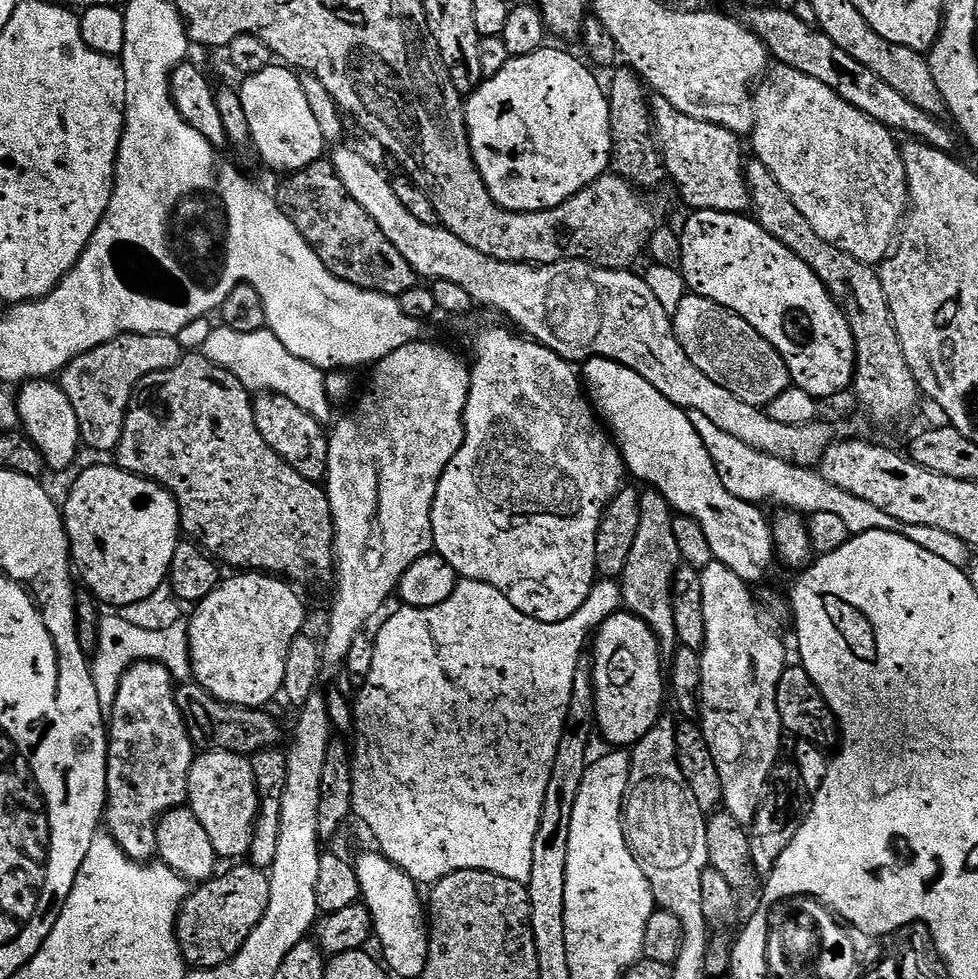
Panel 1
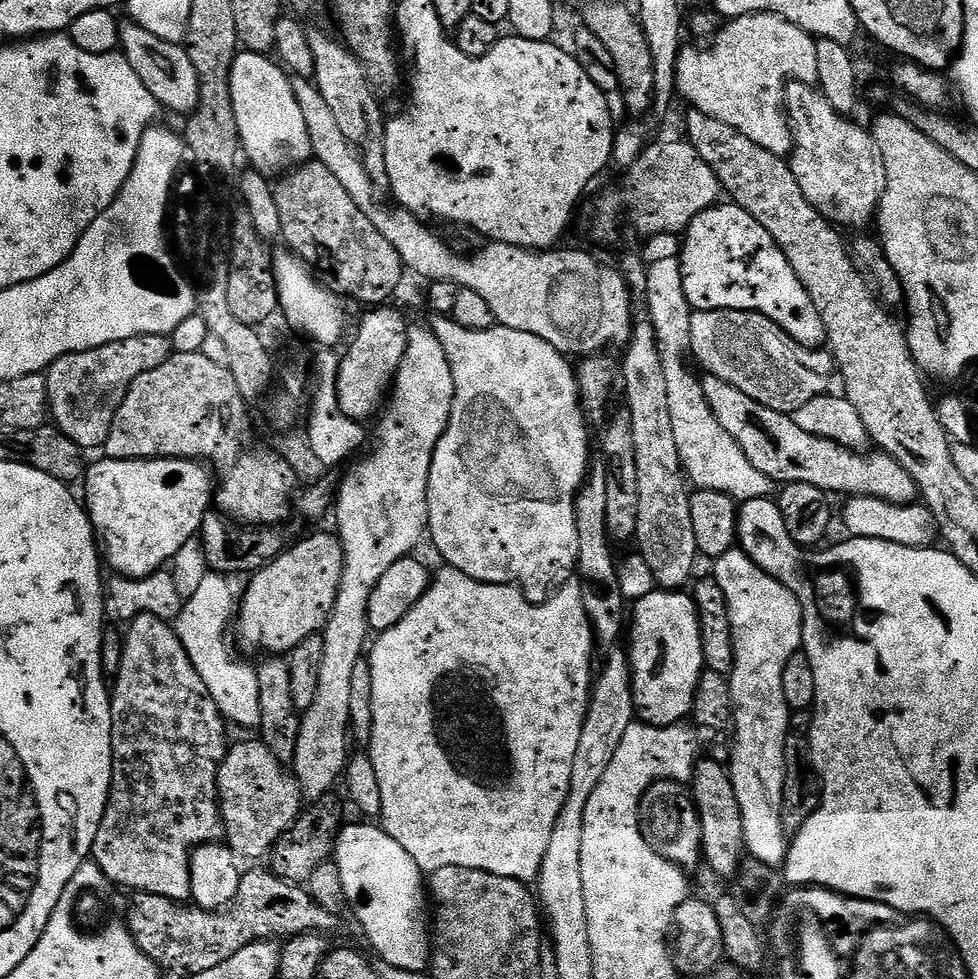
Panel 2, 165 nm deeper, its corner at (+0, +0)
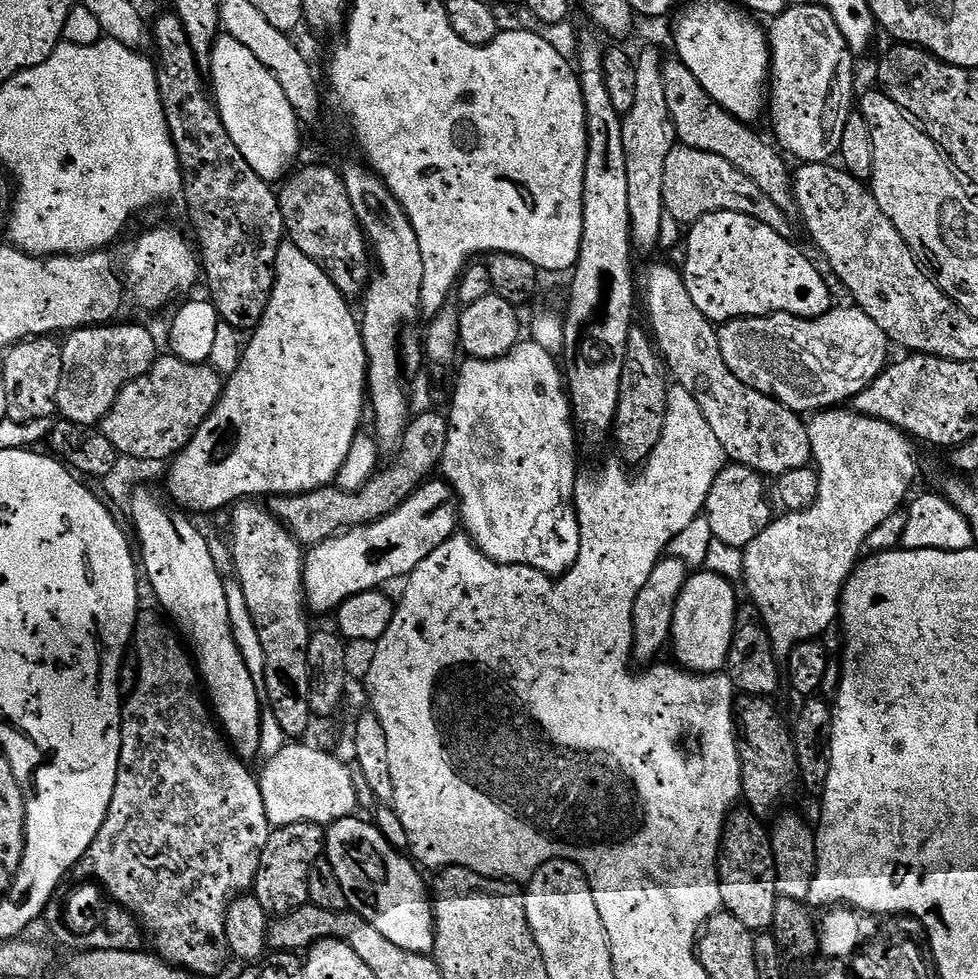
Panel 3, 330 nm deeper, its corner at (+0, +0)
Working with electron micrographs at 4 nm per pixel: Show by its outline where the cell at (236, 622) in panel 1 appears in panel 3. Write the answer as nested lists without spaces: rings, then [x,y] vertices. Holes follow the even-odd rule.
[[[432,478],[421,484],[398,510],[386,514],[386,518],[349,528],[326,542],[311,545],[304,557],[307,607],[313,613],[332,614],[342,602],[354,598],[354,594],[383,589],[383,584],[391,580],[403,581],[422,561],[430,558],[442,542],[457,535],[459,519],[456,492],[443,479]]]

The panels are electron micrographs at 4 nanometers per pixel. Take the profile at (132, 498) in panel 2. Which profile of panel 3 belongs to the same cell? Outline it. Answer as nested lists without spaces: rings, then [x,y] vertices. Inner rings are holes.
[[[296,244],[280,245],[276,290],[262,322],[249,335],[252,337],[248,345],[245,348],[243,345],[236,368],[227,377],[214,410],[167,469],[167,495],[173,505],[192,514],[216,512],[245,498],[293,496],[327,488],[335,481],[356,436],[362,432],[360,419],[366,416],[368,390],[368,359],[360,321],[348,304],[351,304],[349,297],[343,296],[338,286]]]

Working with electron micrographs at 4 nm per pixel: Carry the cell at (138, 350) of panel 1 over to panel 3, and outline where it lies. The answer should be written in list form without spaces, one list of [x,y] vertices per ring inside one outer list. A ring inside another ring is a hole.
[[[120,323],[78,328],[63,337],[62,382],[58,385],[56,411],[72,424],[91,428],[103,422],[124,387],[134,378],[142,378],[158,359],[150,329]]]

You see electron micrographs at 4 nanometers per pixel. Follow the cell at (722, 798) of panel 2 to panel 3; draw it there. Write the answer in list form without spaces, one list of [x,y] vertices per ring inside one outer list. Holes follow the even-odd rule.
[[[737,807],[728,814],[720,839],[718,867],[723,911],[738,918],[738,922],[742,922],[742,926],[746,926],[753,934],[771,929],[778,899],[772,842],[769,829],[764,829],[764,823],[761,817],[747,807]]]

